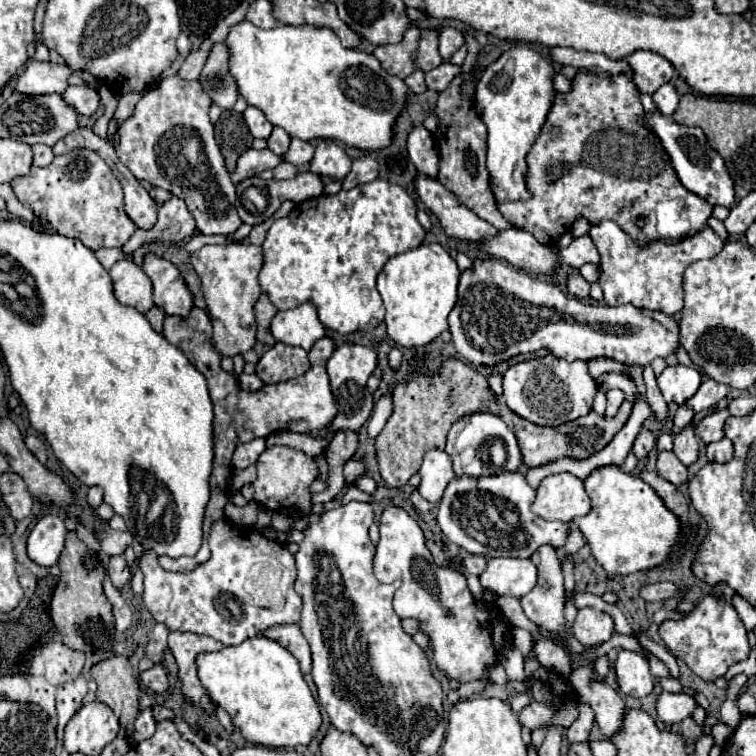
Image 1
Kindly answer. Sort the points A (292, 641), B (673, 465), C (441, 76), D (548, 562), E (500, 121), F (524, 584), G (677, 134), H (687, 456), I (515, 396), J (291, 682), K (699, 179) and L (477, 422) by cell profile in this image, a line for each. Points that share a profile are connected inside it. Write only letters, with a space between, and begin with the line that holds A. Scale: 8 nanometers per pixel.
A
B
C
D
E
F
G K
H
I
J
L

